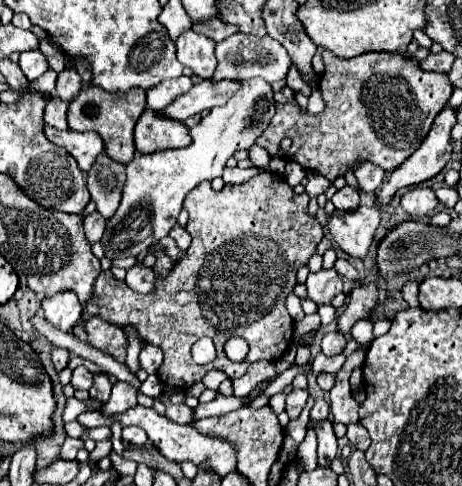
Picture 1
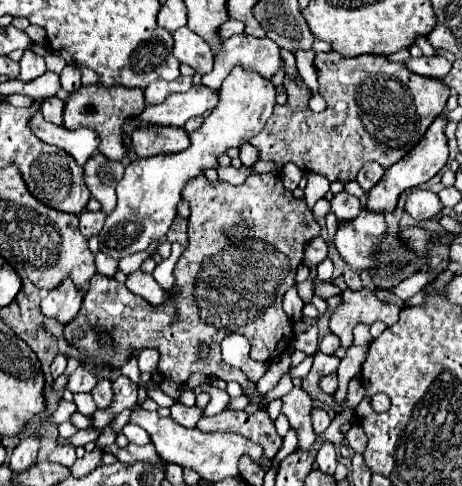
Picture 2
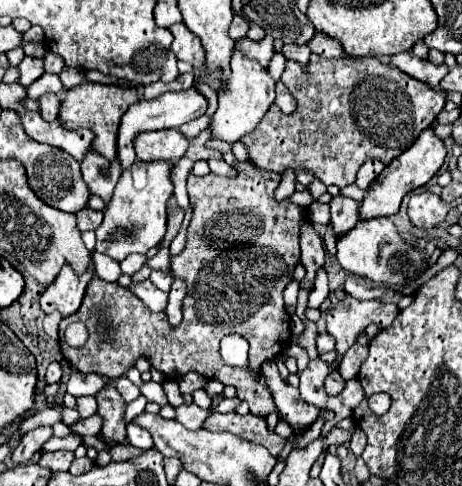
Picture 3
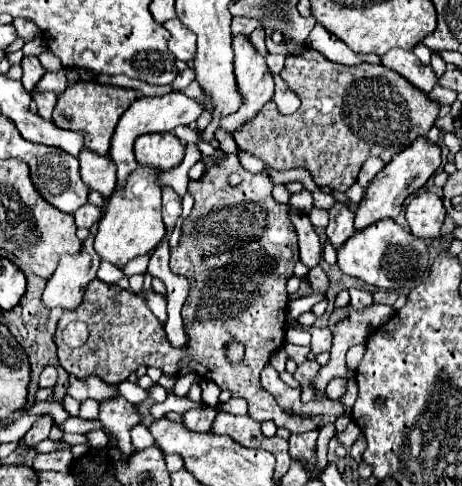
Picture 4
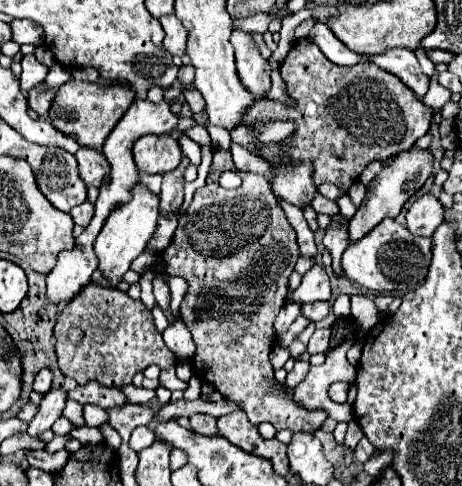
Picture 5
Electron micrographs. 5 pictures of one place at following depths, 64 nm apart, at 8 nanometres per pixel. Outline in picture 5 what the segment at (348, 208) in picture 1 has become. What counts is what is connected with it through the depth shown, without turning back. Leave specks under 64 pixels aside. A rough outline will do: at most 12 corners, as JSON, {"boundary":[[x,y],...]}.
{"boundary":[[332,216],[324,248],[332,256],[332,270],[340,278],[340,256],[348,248],[348,220]]}

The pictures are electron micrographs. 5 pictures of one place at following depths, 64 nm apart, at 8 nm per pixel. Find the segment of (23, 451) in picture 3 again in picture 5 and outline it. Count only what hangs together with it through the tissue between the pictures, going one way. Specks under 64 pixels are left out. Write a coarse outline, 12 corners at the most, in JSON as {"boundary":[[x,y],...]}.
{"boundary":[[52,388],[44,394],[28,434],[46,432],[62,416],[68,392]]}

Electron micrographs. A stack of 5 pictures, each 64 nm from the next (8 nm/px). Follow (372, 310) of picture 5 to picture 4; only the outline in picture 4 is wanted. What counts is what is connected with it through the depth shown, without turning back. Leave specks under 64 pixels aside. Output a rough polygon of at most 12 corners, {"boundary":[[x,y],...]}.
{"boundary":[[350,288],[350,306],[364,310],[374,304],[368,290]]}

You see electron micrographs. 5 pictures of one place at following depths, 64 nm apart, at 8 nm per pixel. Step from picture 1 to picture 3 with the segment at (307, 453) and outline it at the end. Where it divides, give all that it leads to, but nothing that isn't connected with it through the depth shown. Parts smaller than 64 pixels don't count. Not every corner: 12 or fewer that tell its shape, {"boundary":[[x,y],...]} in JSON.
{"boundary":[[262,364],[262,378],[294,436],[322,414],[286,384],[276,364]]}

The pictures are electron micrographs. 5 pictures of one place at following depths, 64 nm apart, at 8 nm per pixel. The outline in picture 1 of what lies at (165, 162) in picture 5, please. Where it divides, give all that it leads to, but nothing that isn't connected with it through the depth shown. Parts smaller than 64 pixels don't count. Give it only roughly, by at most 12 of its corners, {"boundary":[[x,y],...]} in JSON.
{"boundary":[[146,110],[134,128],[140,154],[188,146],[182,122]]}

